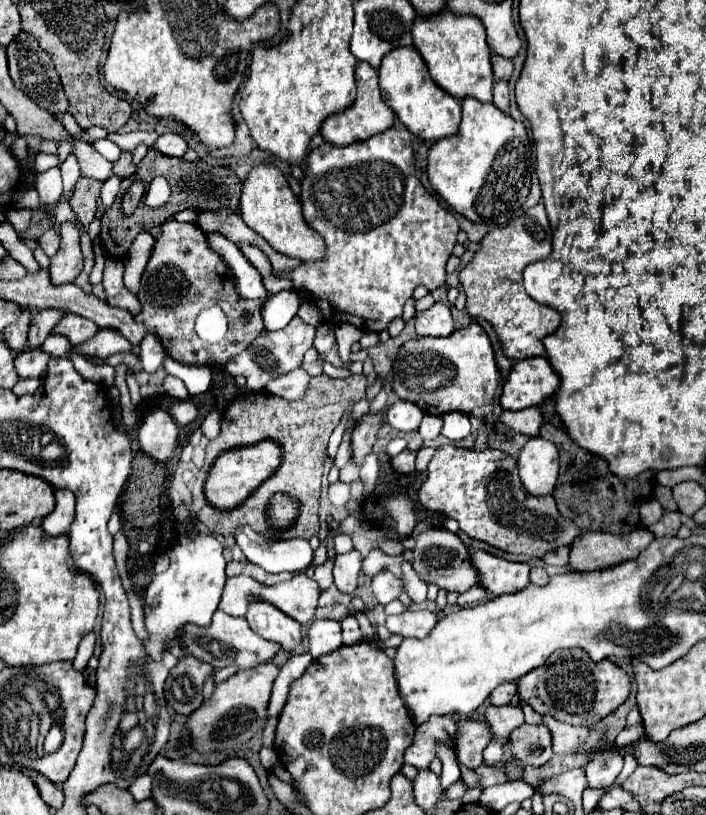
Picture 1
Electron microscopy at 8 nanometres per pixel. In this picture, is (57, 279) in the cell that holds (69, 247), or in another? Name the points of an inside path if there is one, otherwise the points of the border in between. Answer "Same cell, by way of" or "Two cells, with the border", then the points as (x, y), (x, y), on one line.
Same cell, by way of (66, 272)

